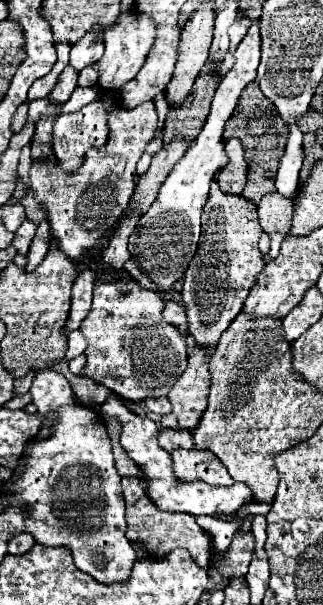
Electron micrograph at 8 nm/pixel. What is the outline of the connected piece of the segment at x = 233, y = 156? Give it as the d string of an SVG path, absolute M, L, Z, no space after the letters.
M237 138L227 140L225 152L229 156L229 164L217 176L217 182L225 194L241 194L247 180L247 162L243 144Z

